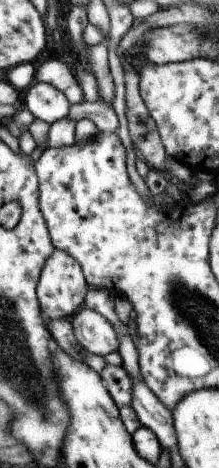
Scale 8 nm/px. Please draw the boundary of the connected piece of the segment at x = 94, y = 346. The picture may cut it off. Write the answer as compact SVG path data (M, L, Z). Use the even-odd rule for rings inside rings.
M85 305L70 319L80 341L90 353L104 357L120 351L120 337L106 316Z

